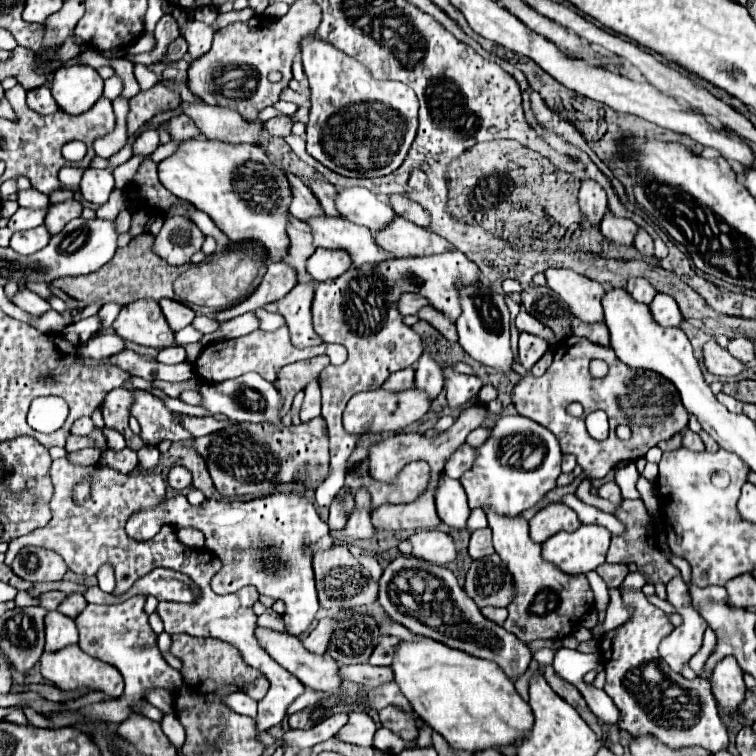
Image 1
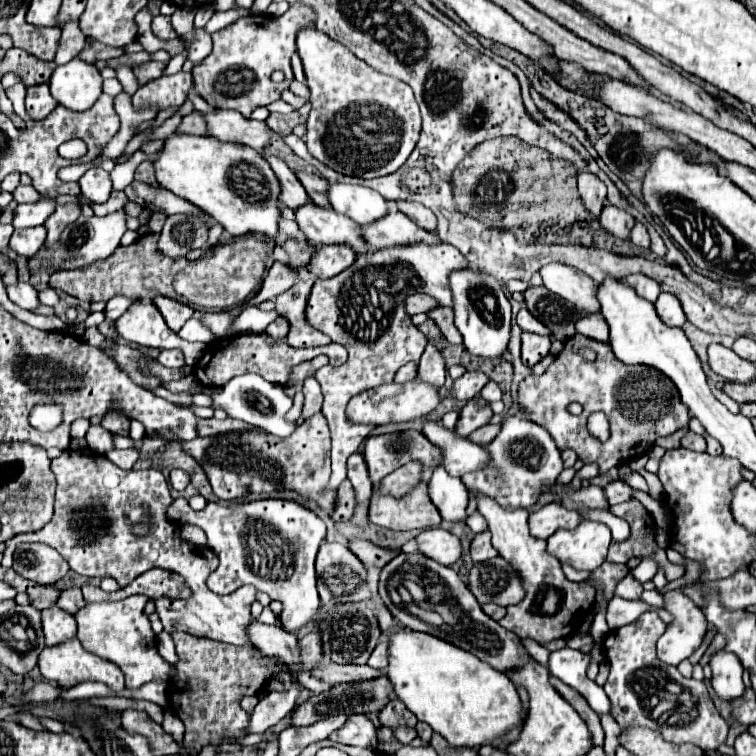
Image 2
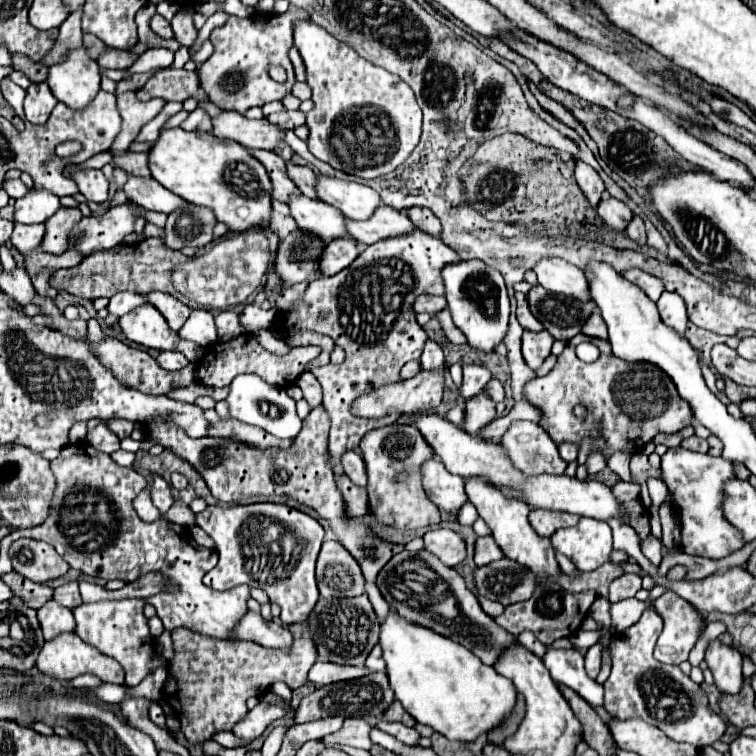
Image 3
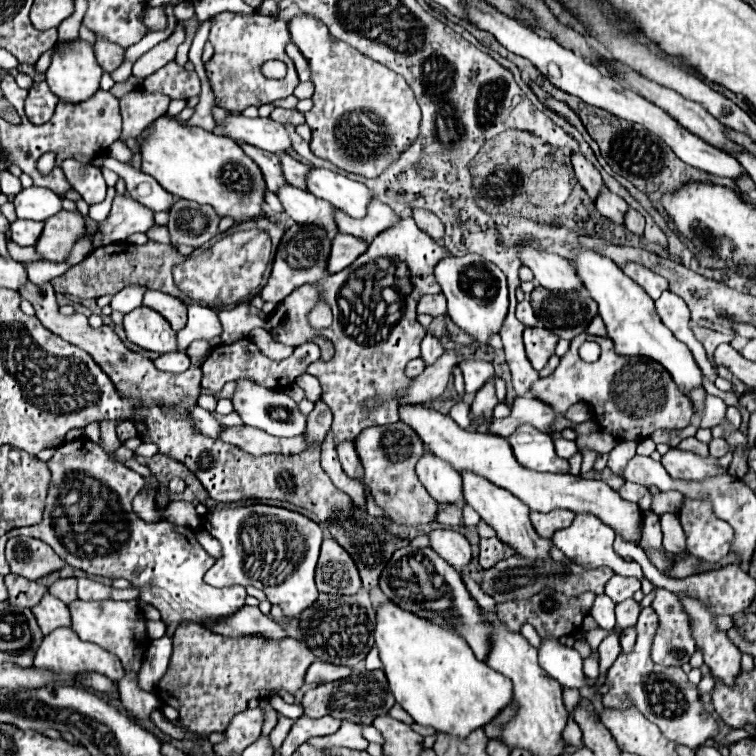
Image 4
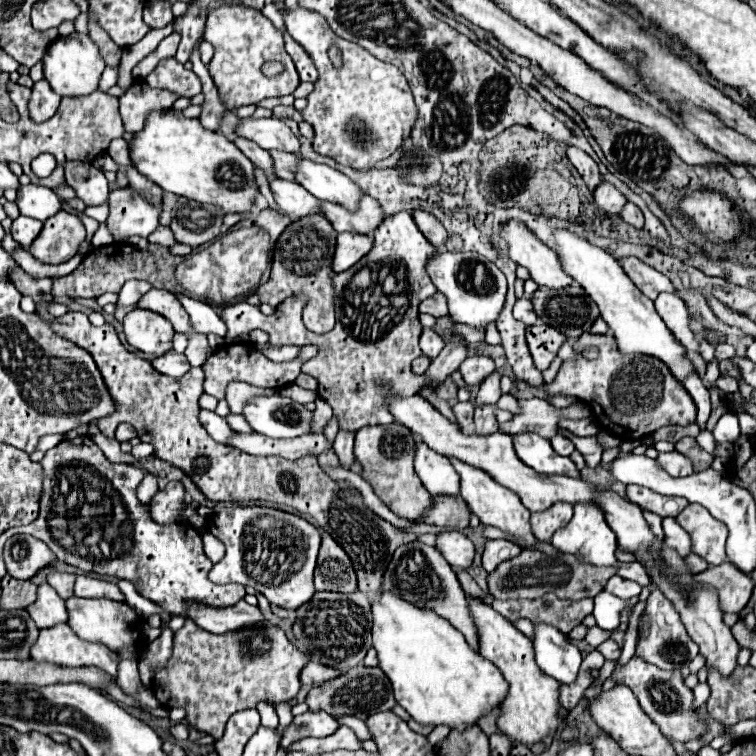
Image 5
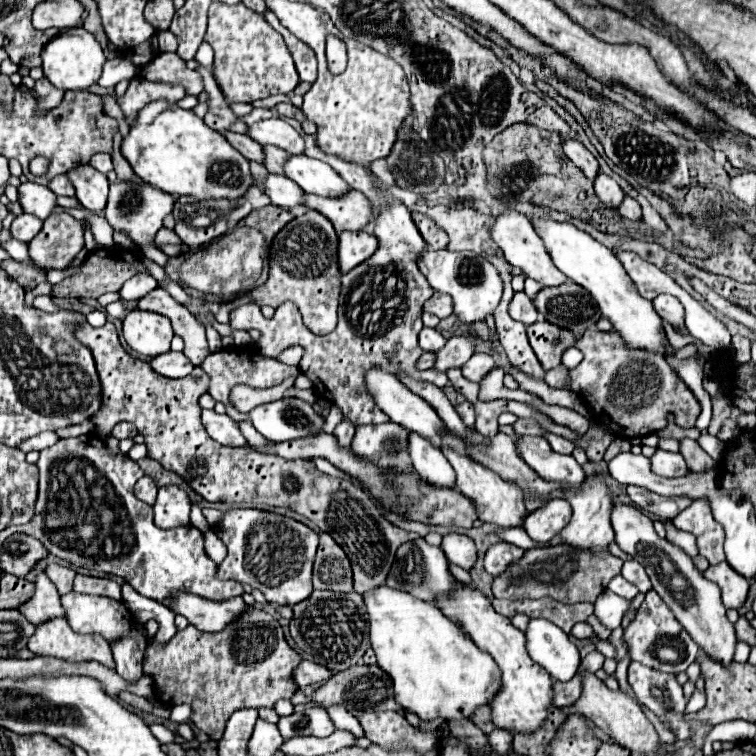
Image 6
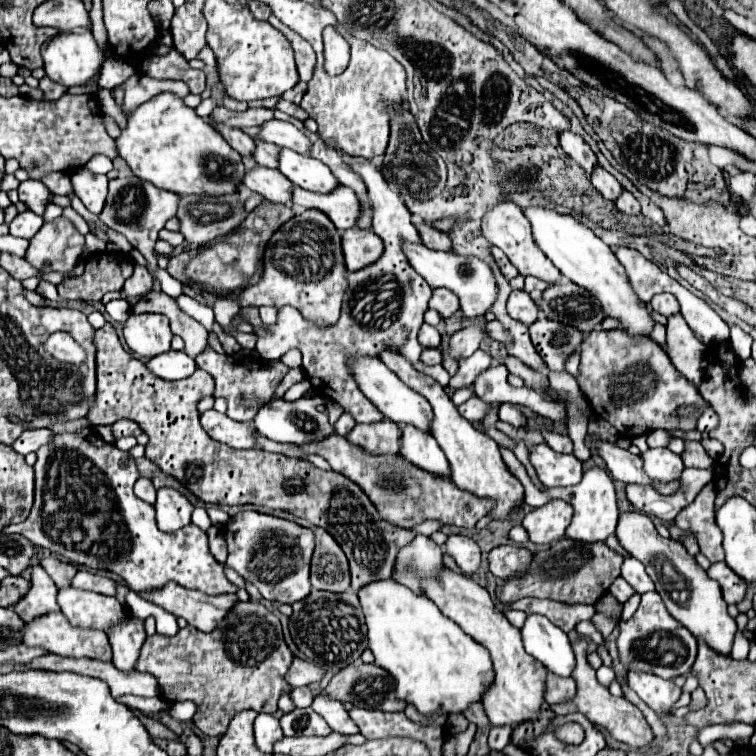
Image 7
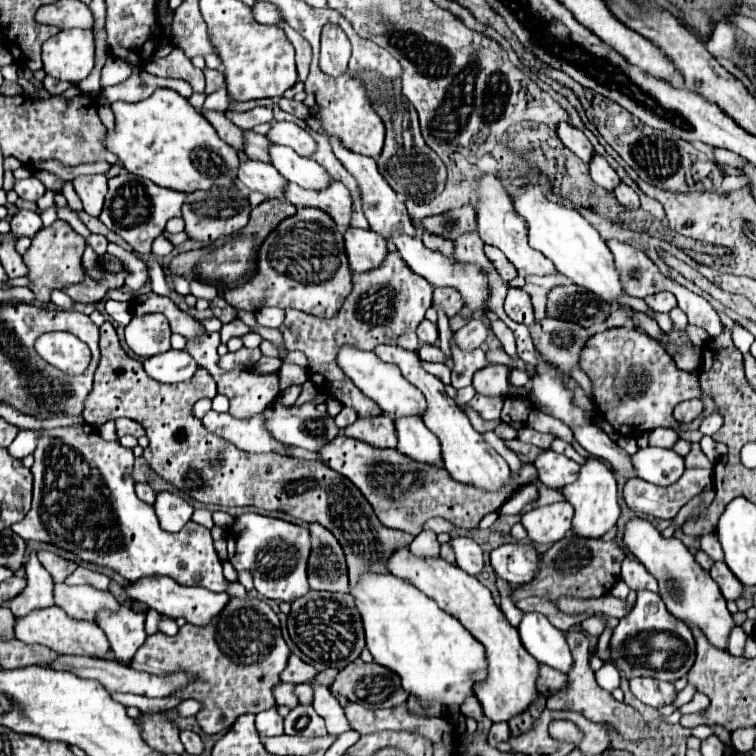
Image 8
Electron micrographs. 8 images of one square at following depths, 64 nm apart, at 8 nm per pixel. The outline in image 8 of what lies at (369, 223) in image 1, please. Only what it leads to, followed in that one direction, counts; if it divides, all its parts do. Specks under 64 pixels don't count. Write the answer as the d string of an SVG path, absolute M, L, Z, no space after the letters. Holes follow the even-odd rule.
M270 144L270 162L282 174L284 180L294 182L302 188L324 188L330 182L328 172L310 158L298 156L288 146Z

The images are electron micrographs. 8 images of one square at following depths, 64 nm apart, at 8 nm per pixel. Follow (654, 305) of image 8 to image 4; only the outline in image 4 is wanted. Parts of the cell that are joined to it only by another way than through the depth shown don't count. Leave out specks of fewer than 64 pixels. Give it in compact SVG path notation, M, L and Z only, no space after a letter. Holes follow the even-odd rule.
M666 290L656 300L656 310L658 310L662 322L674 332L674 336L678 340L682 340L692 350L692 354L694 354L694 358L696 358L696 362L698 362L704 376L710 382L714 382L718 376L714 374L713 364L706 358L704 346L694 338L694 334L688 326L690 324L690 310L688 310L686 302L680 296Z

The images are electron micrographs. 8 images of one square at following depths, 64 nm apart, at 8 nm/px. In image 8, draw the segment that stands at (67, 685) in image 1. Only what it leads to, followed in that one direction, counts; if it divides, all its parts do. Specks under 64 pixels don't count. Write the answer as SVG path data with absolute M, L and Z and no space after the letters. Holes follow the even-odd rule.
M50 606L50 608L38 608L26 616L16 618L14 634L18 640L26 644L42 644L52 648L58 654L70 654L70 656L92 656L92 658L104 658L108 654L108 640L106 634L94 624L86 620L74 620L70 618L62 608Z

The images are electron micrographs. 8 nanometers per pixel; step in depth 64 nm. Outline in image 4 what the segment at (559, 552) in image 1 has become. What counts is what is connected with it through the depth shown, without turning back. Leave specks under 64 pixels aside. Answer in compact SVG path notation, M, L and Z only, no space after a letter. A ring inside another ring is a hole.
M576 514L574 522L570 524L570 528L566 530L558 530L554 532L552 536L552 544L562 550L568 558L576 560L576 564L584 566L584 568L600 568L600 566L608 566L612 568L618 576L636 576L638 580L644 580L644 574L642 574L642 568L634 561L626 562L622 560L612 544L614 544L614 538L616 538L616 532L606 526L600 518L596 518L594 514Z

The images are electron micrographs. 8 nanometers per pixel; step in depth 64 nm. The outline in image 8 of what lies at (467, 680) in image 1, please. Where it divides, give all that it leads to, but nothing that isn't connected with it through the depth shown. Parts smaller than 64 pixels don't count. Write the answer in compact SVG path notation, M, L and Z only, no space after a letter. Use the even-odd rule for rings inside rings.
M360 574L358 582L350 586L350 596L354 596L354 604L364 622L366 648L374 656L376 664L382 664L396 672L402 678L402 688L416 696L420 702L440 702L440 704L462 704L466 696L472 696L472 686L476 680L484 680L486 676L486 656L482 644L454 620L454 616L442 612L434 600L430 600L424 592L414 588L392 574Z

